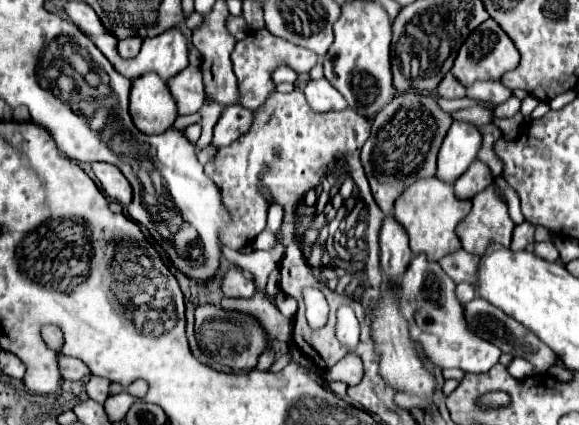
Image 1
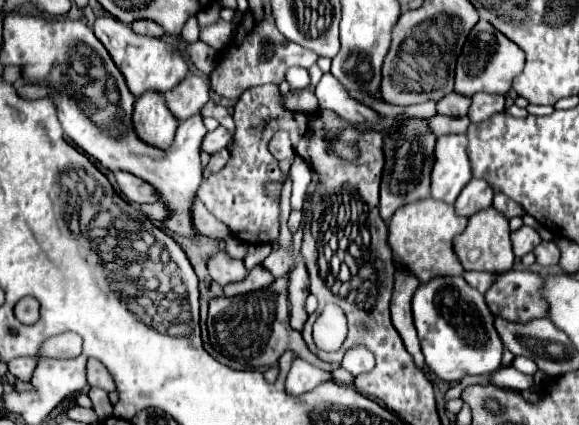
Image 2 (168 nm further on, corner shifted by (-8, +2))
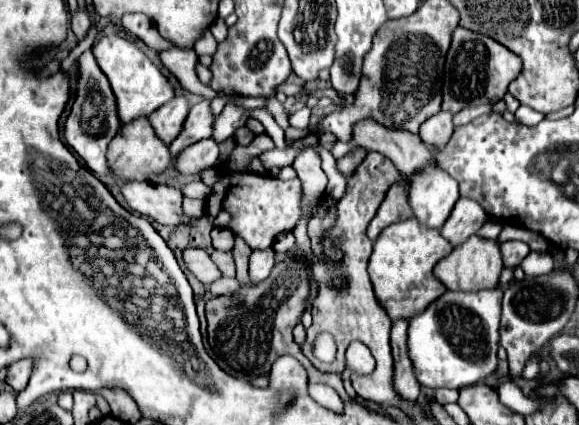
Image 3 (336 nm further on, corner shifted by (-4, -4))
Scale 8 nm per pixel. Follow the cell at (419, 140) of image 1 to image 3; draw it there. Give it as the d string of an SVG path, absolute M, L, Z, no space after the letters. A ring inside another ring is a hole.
M396 183L390 187L384 203L380 205L376 217L368 225L368 237L372 241L378 239L378 235L392 223L406 221L412 217L412 209L408 205L408 183Z

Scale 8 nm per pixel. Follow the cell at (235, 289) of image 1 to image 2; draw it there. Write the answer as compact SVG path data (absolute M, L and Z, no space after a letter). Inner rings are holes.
M220 251L216 253L210 261L208 261L208 271L210 277L220 285L228 285L228 283L240 283L248 277L248 269L244 267L244 261L240 259L232 259L228 253Z

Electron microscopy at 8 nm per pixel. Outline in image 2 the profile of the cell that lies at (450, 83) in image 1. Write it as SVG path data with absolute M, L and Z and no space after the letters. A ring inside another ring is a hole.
M456 91L448 93L444 99L440 99L436 103L436 109L440 115L450 115L450 117L464 117L468 113L468 107L470 107L470 97L466 95L460 95Z

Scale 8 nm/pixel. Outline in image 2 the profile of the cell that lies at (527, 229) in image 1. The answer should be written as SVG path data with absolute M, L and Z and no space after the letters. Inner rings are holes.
M524 225L524 227L520 227L518 231L514 231L512 233L512 247L514 247L514 255L516 257L524 257L526 253L530 253L538 243L540 243L542 239L540 239L540 235L532 229L532 227L528 227L528 225Z

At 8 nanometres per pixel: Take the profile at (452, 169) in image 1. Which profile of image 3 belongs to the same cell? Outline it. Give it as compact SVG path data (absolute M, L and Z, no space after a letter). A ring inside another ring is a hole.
M436 165L416 173L408 187L414 217L430 229L440 229L446 223L458 197L458 183Z

